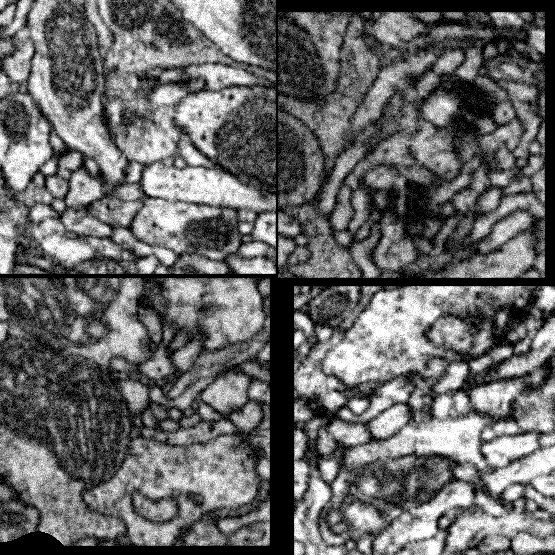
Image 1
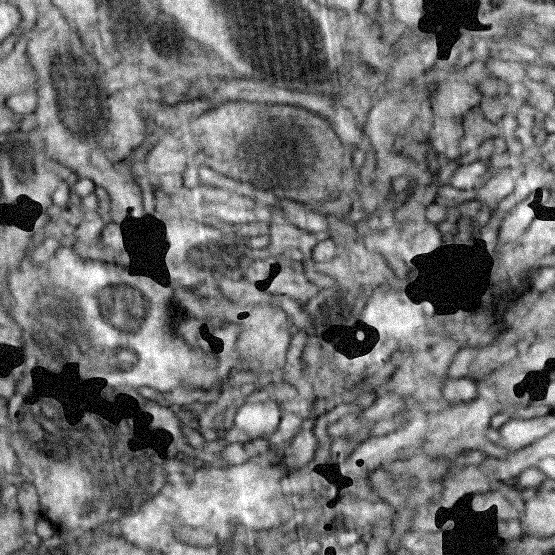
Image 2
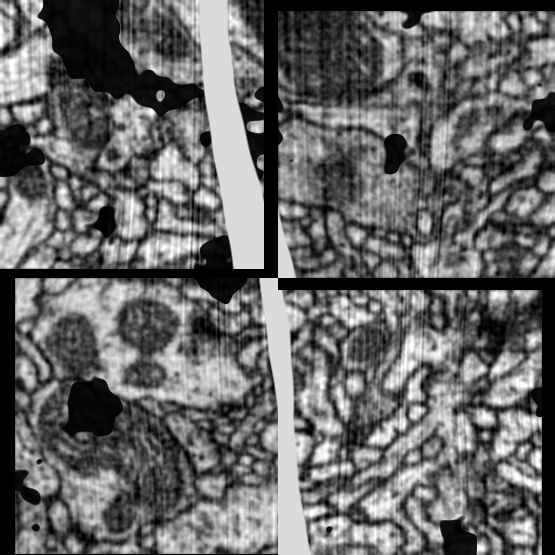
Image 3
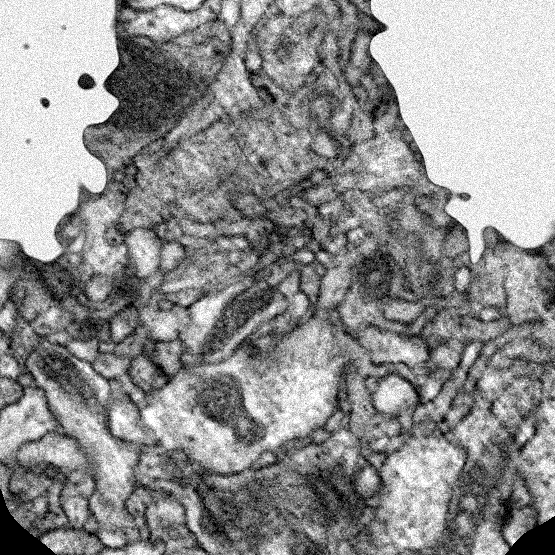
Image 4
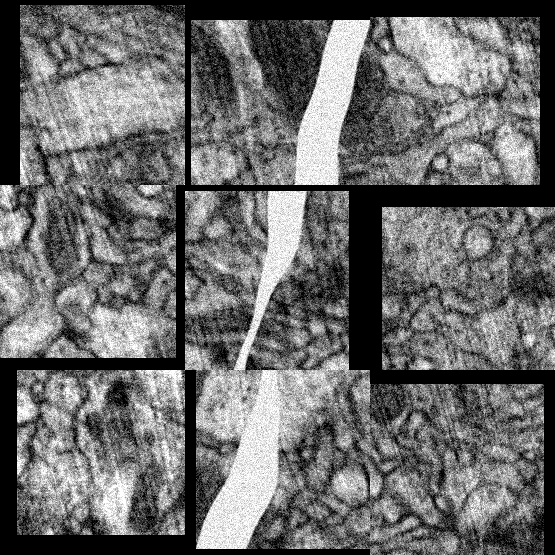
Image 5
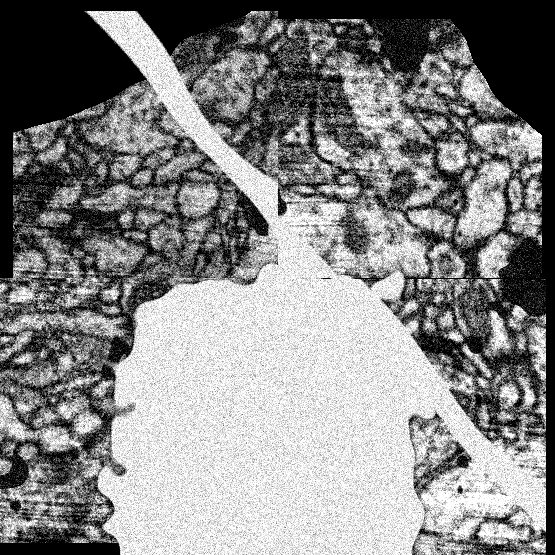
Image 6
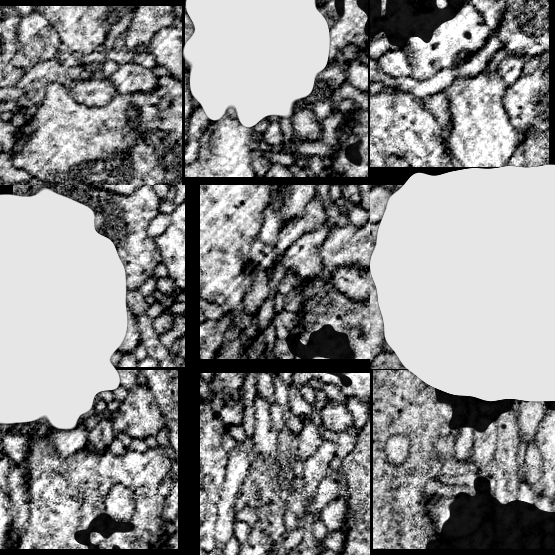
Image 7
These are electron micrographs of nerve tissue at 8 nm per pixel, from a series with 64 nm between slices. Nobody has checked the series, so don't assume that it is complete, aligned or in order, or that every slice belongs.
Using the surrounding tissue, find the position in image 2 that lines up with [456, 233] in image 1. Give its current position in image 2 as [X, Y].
[479, 217]

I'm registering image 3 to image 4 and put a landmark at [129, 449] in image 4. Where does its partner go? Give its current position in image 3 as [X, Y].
[40, 305]

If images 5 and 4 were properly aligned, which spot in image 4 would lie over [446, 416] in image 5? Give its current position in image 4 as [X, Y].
[432, 246]

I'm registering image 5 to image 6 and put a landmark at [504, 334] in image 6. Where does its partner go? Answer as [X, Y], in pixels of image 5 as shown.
[37, 214]

